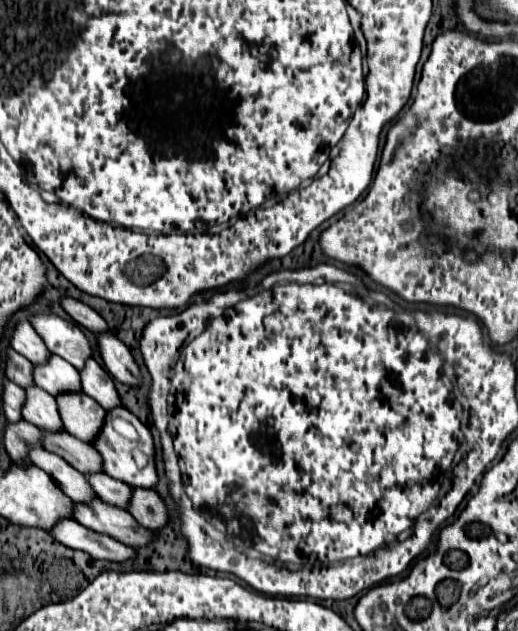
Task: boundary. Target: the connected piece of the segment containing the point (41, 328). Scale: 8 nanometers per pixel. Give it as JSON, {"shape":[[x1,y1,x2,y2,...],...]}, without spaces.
{"shape":[[40,312,30,316,30,324,52,354,60,354,78,370,84,366,84,358,90,358,92,350,88,338,74,322,68,322,52,312]]}

